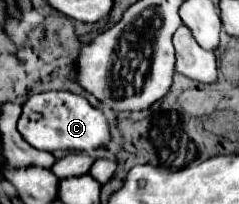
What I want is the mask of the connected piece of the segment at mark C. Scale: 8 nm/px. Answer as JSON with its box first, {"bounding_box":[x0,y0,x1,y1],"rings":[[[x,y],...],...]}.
{"bounding_box":[18,91,110,153],"rings":[[[48,91],[32,95],[22,107],[18,131],[28,143],[32,143],[32,147],[46,149],[50,153],[56,149],[92,151],[96,147],[106,145],[110,139],[108,121],[102,111],[94,109],[84,97],[68,91]]]}

